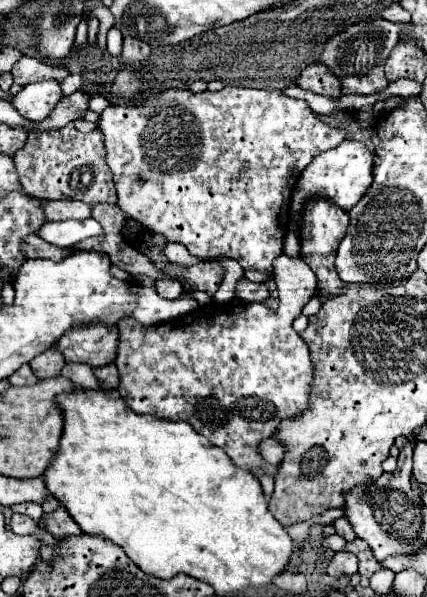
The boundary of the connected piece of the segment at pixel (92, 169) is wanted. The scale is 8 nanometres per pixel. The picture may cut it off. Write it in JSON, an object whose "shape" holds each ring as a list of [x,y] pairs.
{"shape":[[[74,123],[58,131],[32,131],[26,145],[16,153],[16,171],[22,189],[40,199],[76,199],[90,205],[116,203],[112,171],[104,159],[102,133],[80,133]]]}

